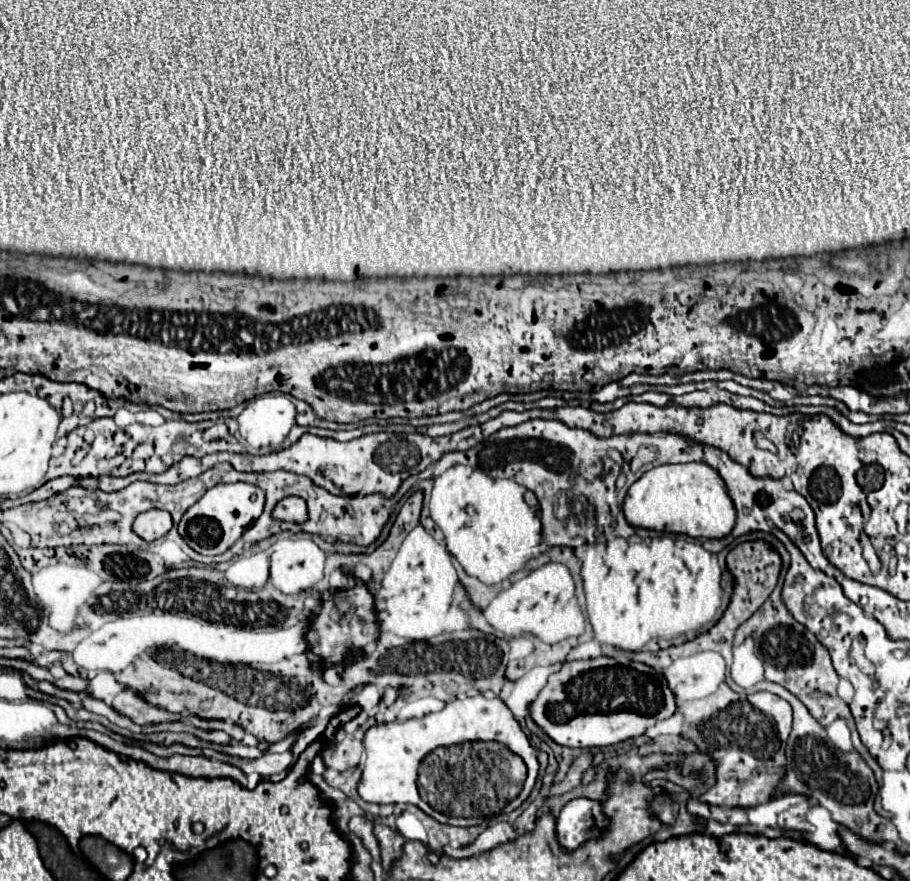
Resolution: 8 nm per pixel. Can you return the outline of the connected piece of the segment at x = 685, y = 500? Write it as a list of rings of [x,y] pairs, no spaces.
[[[702,461],[668,463],[642,473],[630,485],[622,509],[632,527],[682,533],[694,539],[722,539],[736,521],[736,509],[722,477]]]

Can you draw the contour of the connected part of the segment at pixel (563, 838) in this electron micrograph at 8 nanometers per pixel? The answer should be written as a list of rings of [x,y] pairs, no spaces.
[[[580,797],[568,802],[556,819],[558,843],[566,851],[574,851],[584,841],[600,837],[604,829],[598,819],[608,819],[602,811],[602,803],[594,799]]]

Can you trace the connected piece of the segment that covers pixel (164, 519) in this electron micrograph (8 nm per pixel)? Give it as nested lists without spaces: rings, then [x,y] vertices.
[[[162,509],[140,513],[134,521],[134,533],[144,541],[154,541],[158,537],[164,537],[170,529],[172,529],[172,515]]]

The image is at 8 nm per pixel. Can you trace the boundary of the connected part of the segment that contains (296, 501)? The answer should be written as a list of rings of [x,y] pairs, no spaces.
[[[286,497],[282,499],[276,509],[274,517],[280,521],[290,521],[290,523],[304,523],[308,519],[308,507],[306,501],[300,497]]]

